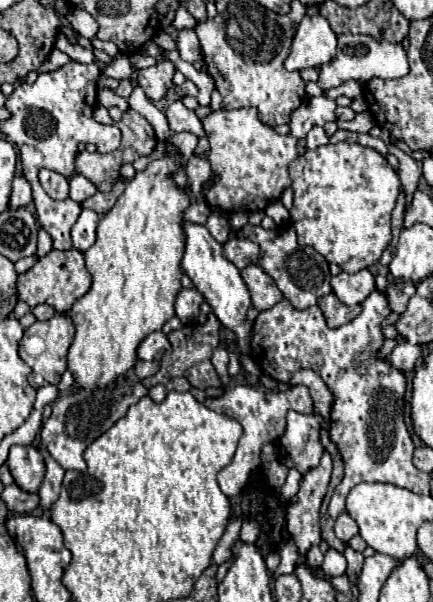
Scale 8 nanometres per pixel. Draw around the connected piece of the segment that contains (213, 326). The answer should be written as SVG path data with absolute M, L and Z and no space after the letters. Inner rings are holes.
M214 314L208 316L206 324L200 326L200 324L186 324L182 330L174 330L168 334L168 340L172 344L172 352L166 354L162 360L160 360L160 370L150 376L150 378L144 378L142 384L146 388L152 388L156 384L166 384L170 378L174 376L184 376L192 386L196 388L210 388L210 386L222 386L216 370L212 368L212 352L218 348L218 330L220 330L220 322Z

